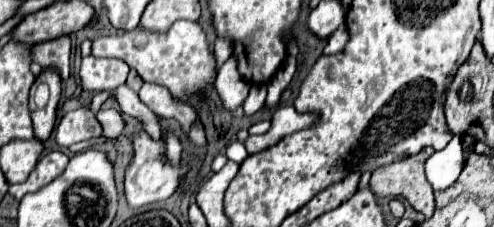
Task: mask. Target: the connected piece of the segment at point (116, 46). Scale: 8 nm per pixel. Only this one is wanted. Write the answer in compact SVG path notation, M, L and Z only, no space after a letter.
M178 20L170 32L156 34L138 26L122 36L102 36L92 42L92 56L110 56L124 60L130 68L136 68L144 82L166 86L176 98L192 98L204 90L206 84L214 84L214 54L202 48L202 28L198 22Z

